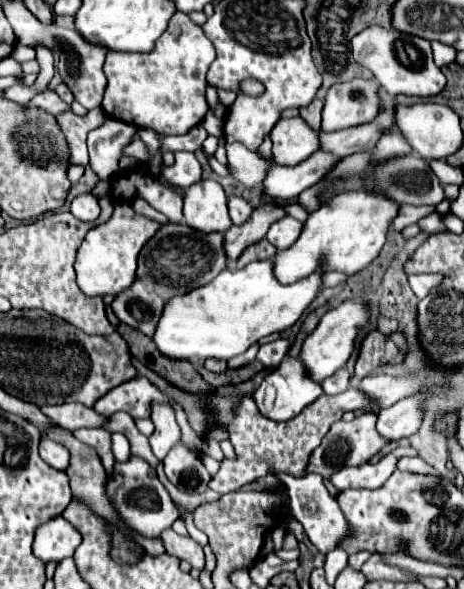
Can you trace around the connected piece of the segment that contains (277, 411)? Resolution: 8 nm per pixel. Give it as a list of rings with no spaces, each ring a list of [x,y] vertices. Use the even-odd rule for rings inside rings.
[[[286,357],[278,369],[264,377],[260,387],[252,393],[256,399],[260,415],[272,421],[288,421],[296,417],[308,403],[322,395],[320,383],[314,383],[306,377],[304,365],[298,357]],[[266,387],[276,389],[276,397],[272,405],[264,405]]]

